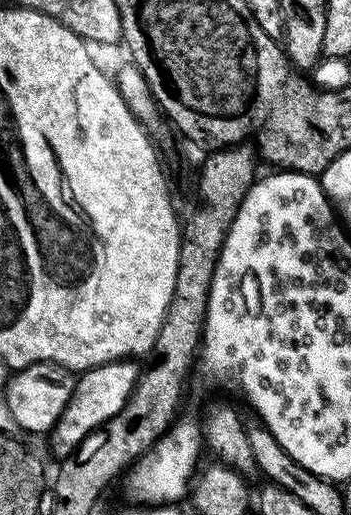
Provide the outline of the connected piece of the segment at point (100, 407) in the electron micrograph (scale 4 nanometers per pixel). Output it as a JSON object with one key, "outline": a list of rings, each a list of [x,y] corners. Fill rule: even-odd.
{"outline":[[[132,360],[112,361],[94,369],[86,369],[76,378],[73,387],[73,397],[67,403],[63,415],[53,424],[47,434],[49,449],[57,456],[64,459],[73,456],[73,453],[87,439],[87,435],[94,433],[100,425],[107,423],[127,403],[131,391],[137,382],[138,366]]]}

